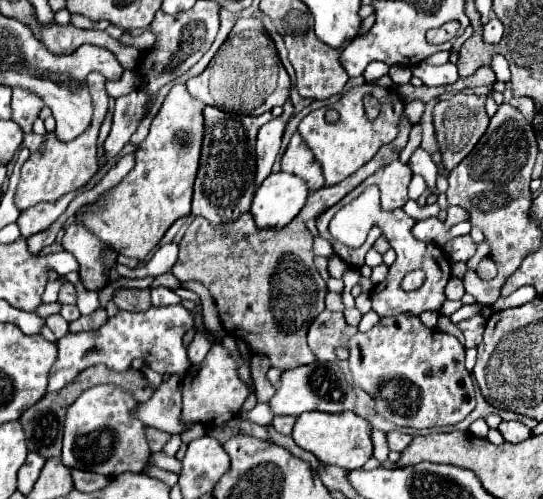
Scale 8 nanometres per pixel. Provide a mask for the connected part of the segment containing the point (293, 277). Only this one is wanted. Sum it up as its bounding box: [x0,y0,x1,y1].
[172,115,412,369]

